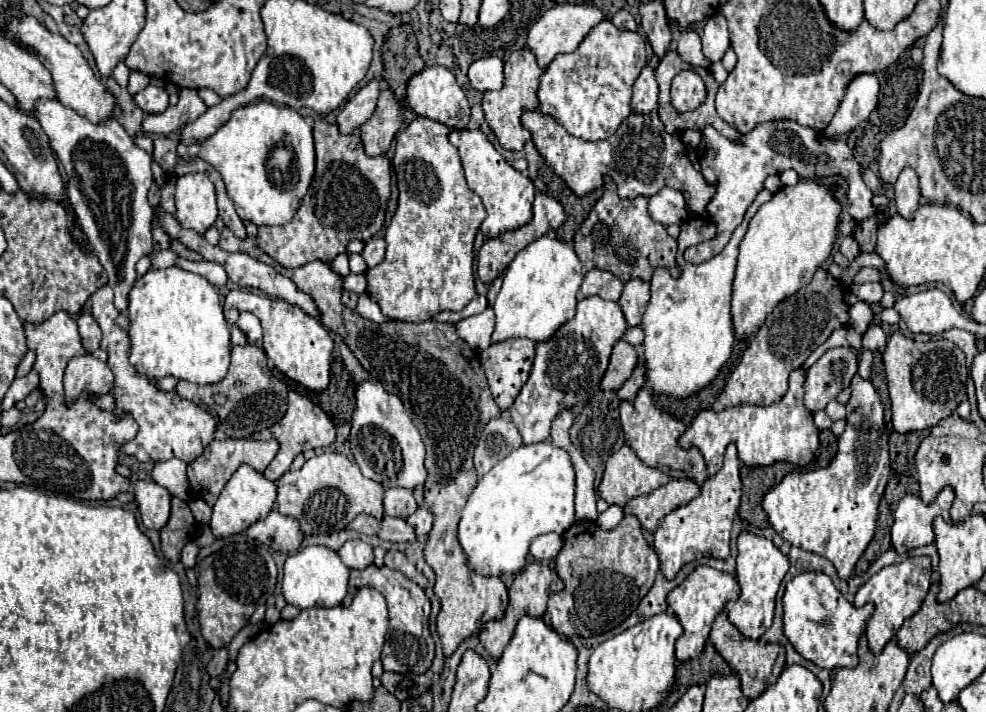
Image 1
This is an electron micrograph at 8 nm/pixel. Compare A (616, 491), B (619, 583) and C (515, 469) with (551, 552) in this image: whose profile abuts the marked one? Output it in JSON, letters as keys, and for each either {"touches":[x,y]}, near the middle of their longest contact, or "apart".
{"A":"apart","B":{"touches":[562,546]},"C":{"touches":[542,534]}}

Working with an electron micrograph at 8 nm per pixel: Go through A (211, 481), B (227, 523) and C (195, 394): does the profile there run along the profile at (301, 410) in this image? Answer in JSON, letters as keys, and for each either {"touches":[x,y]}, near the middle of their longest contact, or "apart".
{"A":{"touches":[274,455]},"B":{"touches":[268,478]},"C":{"touches":[285,412]}}

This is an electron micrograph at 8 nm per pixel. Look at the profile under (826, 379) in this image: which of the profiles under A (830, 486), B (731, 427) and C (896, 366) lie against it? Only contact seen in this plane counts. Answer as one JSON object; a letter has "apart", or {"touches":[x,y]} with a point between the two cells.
{"A":{"touches":[852,379]},"B":{"touches":[803,395]},"C":"apart"}

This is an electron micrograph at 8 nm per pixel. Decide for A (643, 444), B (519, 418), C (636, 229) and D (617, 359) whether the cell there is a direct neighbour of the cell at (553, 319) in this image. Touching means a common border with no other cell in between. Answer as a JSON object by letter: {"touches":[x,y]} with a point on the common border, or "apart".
{"A":"apart","B":{"touches":[563,324]},"C":{"touches":[578,259]},"D":"apart"}

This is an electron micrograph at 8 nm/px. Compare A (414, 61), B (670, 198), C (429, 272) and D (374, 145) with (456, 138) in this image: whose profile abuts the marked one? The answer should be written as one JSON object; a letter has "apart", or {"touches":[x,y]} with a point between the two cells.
{"A":"apart","B":"apart","C":{"touches":[465,178]},"D":"apart"}

